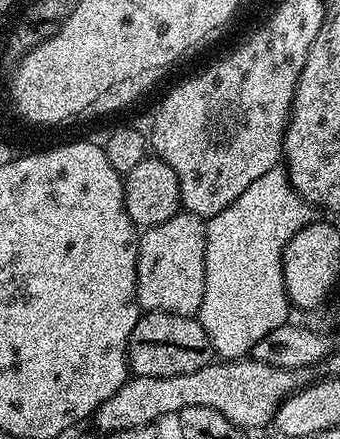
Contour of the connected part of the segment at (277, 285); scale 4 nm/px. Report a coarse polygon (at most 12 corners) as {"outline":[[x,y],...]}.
{"outline":[[277,167],[207,218],[198,320],[244,359],[289,320],[284,248],[314,220]]}

